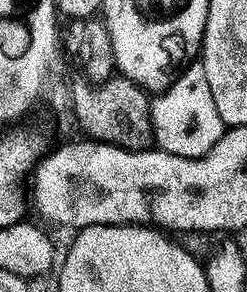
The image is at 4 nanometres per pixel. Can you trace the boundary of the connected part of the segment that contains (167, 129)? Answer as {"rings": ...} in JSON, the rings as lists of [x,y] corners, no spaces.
{"rings":[[[200,62],[188,64],[174,78],[168,89],[152,100],[149,109],[151,135],[157,138],[160,150],[184,159],[200,159],[223,137],[227,130],[219,109],[215,109],[215,97],[211,97],[211,85],[207,85],[207,73]]]}

